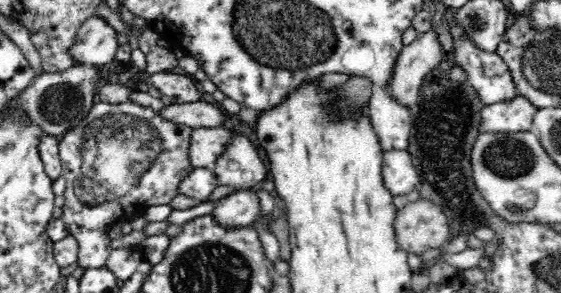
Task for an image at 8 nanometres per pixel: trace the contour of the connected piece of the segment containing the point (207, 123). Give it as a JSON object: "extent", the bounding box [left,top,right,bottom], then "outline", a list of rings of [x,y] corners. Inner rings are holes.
{"extent":[157,100,225,129],"outline":[[[199,100],[193,103],[169,104],[163,109],[157,109],[157,113],[167,121],[197,129],[217,128],[222,125],[225,115],[221,110],[215,102]]]}

